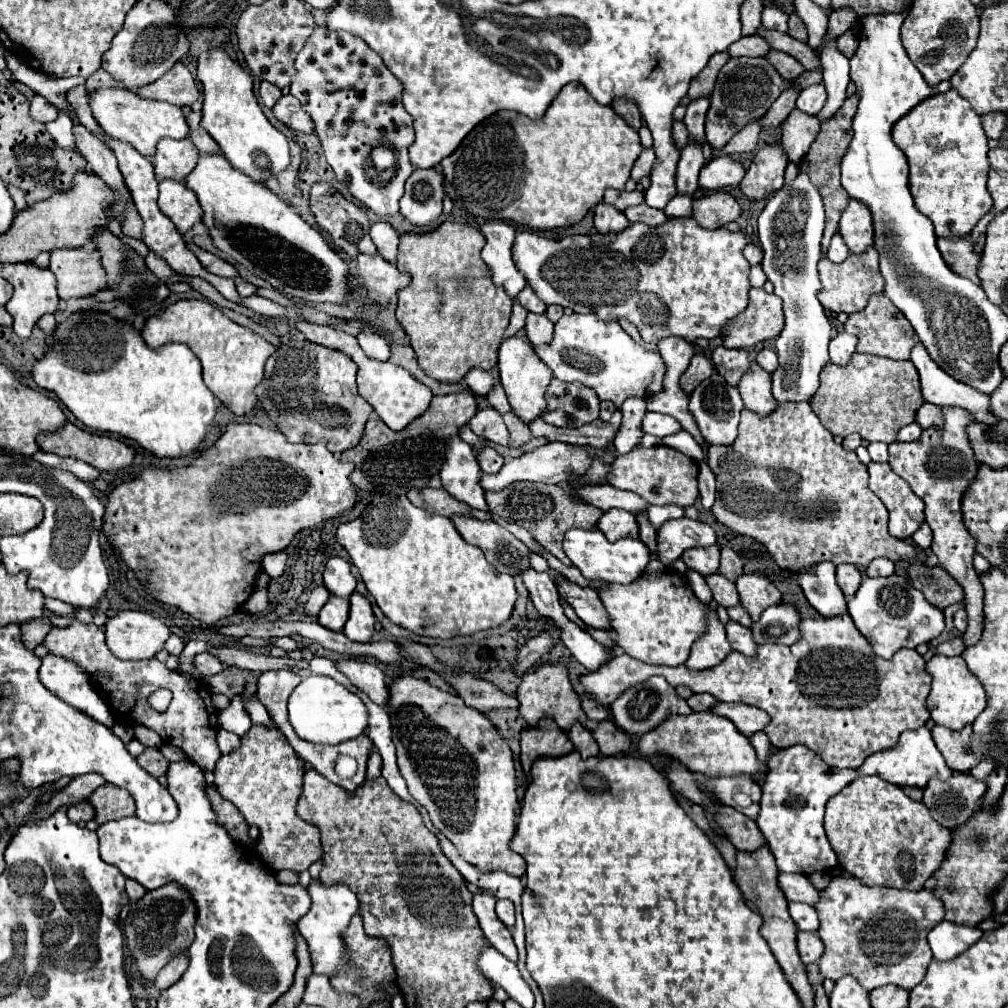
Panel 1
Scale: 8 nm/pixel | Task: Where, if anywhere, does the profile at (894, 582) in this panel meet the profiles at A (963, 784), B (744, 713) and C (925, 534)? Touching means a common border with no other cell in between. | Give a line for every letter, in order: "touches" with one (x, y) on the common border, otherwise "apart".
A: apart
B: apart
C: apart

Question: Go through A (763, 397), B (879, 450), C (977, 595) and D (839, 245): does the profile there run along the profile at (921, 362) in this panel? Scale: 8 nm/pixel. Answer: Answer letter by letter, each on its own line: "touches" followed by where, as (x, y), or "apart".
A: apart
B: apart
C: touches (961, 409)
D: apart

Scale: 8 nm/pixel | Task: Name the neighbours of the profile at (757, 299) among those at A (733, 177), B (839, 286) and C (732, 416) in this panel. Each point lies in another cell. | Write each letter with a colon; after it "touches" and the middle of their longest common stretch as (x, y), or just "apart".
A: apart
B: apart
C: apart

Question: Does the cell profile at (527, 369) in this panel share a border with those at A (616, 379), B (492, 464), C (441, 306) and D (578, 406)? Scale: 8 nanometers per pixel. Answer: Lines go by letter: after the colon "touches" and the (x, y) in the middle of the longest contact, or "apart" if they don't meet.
A: touches (543, 362)
B: apart
C: touches (497, 352)
D: touches (545, 397)

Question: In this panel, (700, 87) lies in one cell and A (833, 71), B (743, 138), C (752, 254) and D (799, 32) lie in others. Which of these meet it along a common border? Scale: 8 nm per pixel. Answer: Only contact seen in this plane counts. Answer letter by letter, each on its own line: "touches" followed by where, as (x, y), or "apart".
A: apart
B: apart
C: apart
D: apart

